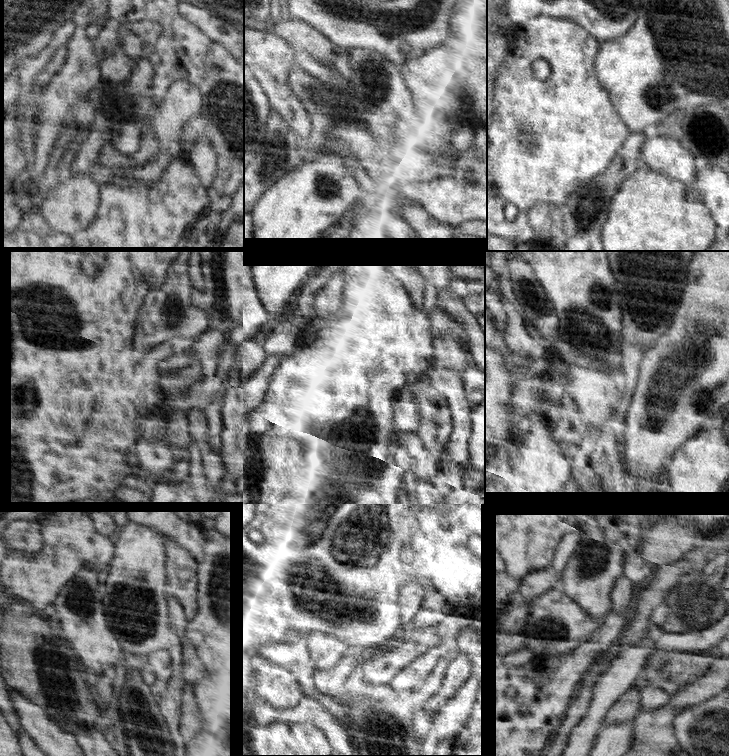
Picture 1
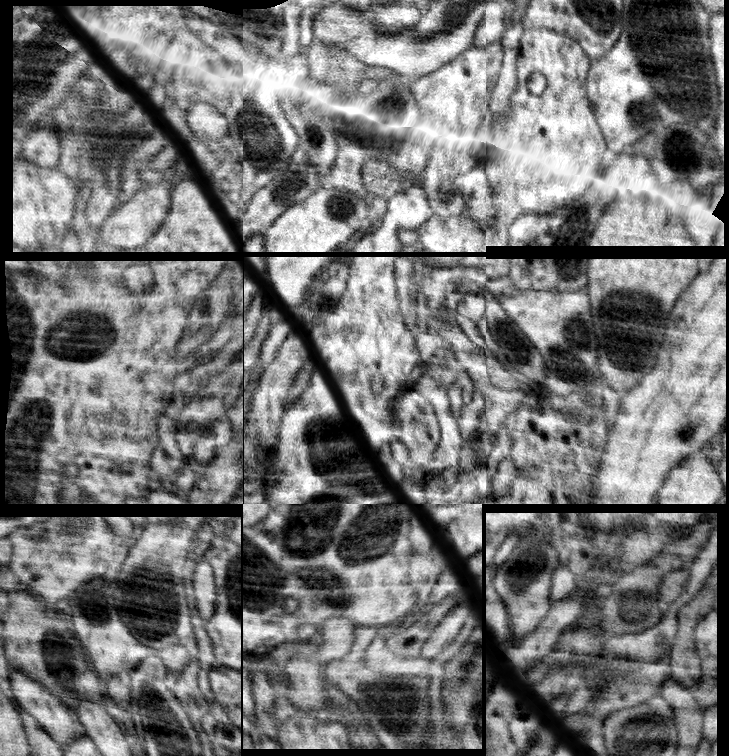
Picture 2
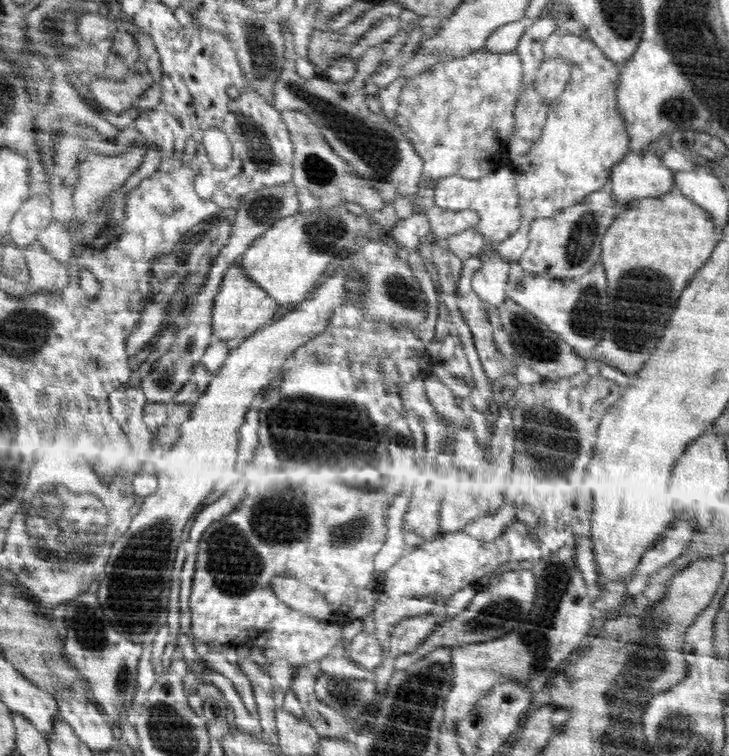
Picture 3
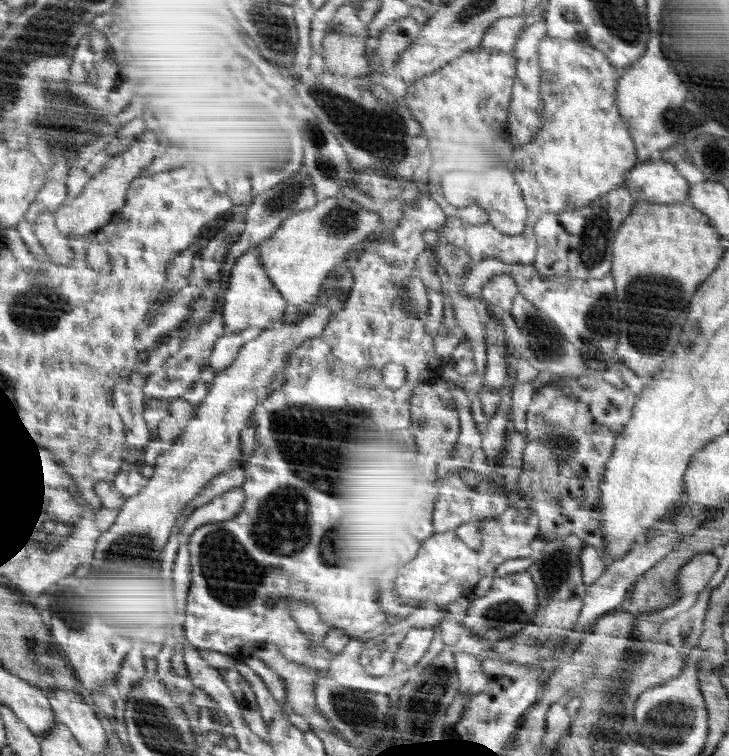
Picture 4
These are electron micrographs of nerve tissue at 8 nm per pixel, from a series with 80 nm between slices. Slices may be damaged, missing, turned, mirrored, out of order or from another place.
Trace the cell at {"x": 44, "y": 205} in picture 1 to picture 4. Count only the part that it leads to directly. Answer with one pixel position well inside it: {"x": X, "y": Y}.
{"x": 105, "y": 195}

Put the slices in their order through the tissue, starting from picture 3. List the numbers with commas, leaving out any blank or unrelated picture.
3, 4, 2, 1

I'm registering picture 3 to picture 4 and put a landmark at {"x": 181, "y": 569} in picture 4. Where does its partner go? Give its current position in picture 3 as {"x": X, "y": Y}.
{"x": 190, "y": 567}

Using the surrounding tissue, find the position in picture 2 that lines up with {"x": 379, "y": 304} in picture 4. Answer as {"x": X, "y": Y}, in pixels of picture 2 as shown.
{"x": 362, "y": 310}

